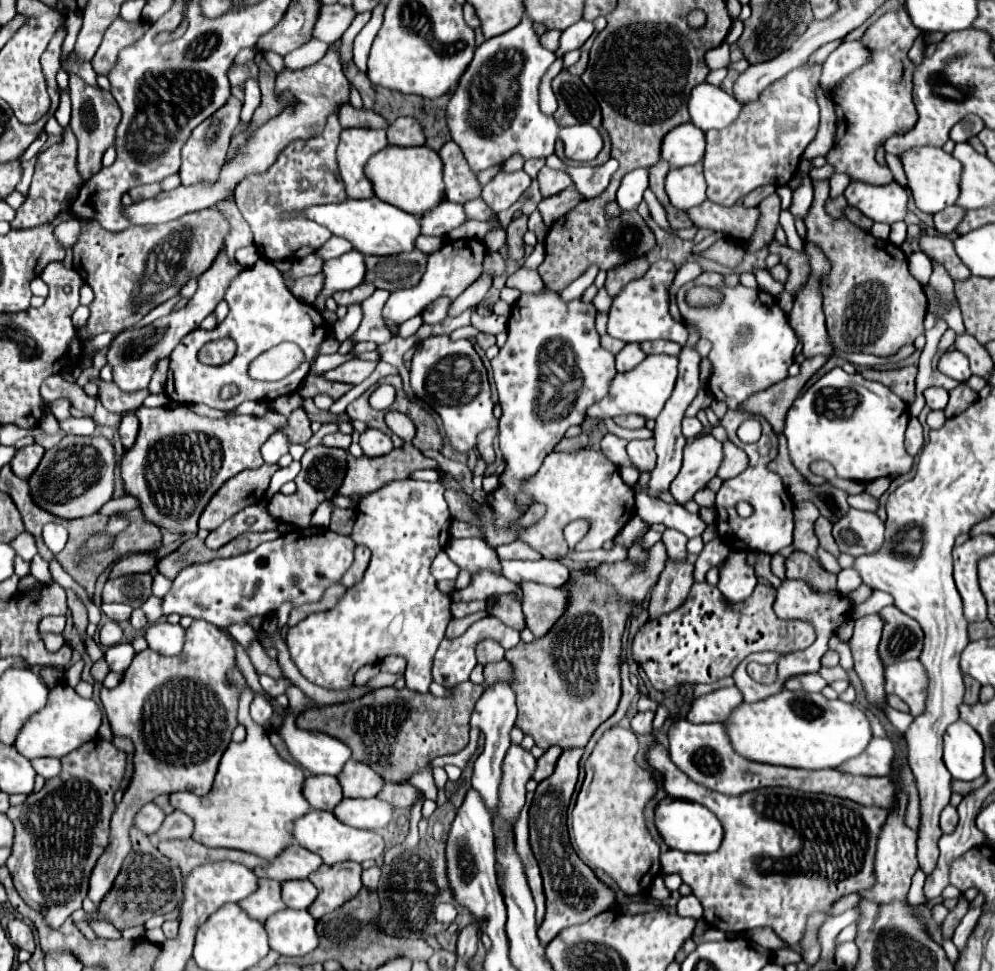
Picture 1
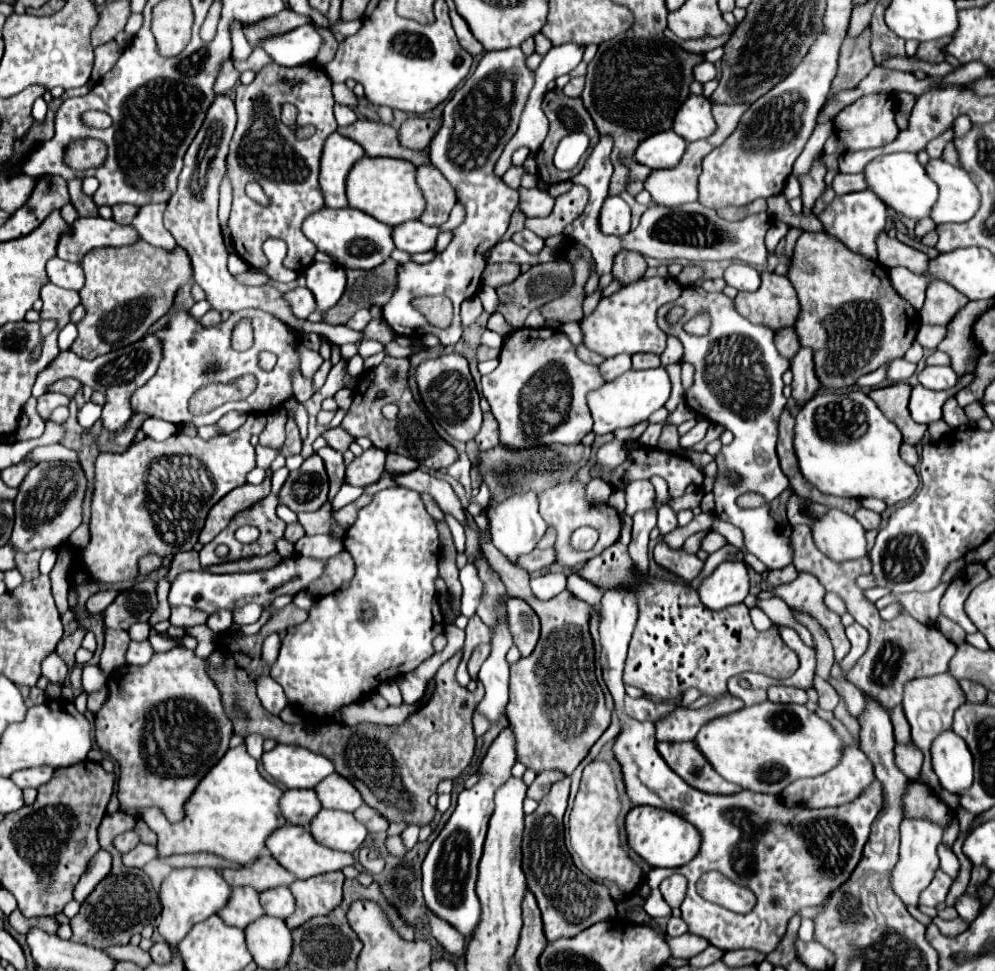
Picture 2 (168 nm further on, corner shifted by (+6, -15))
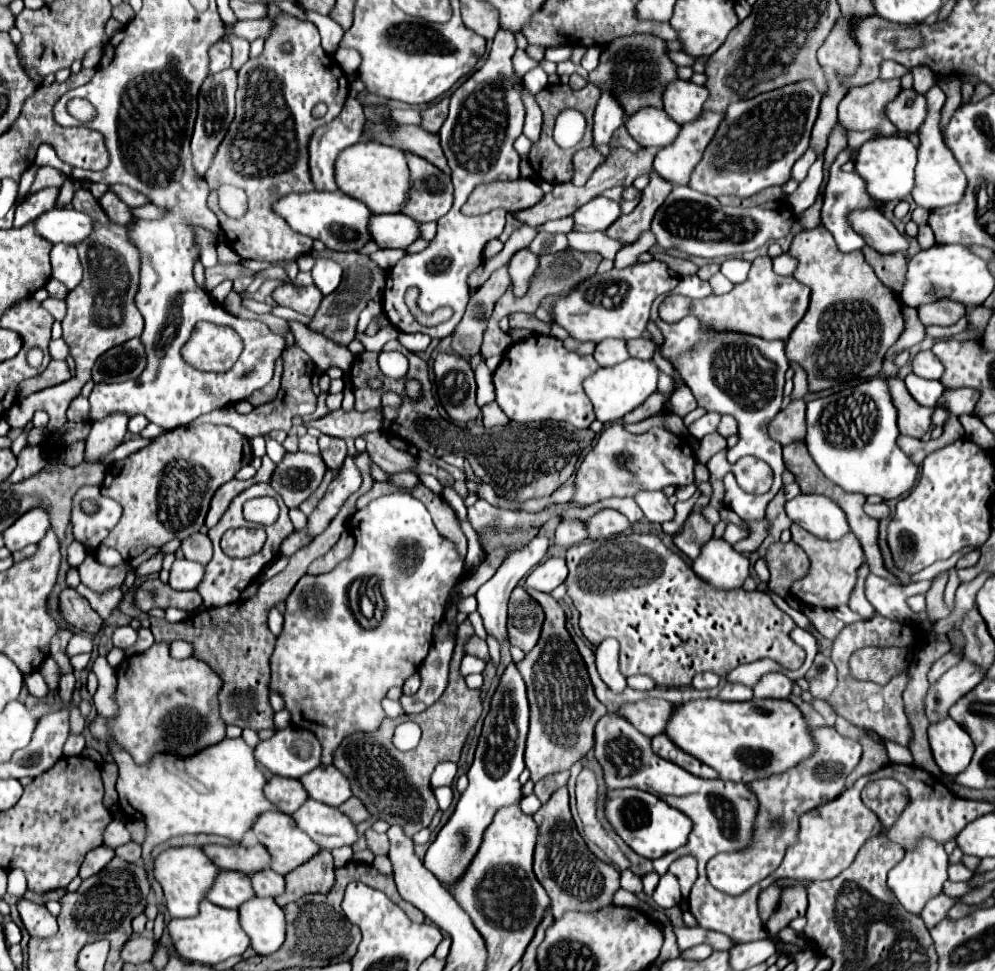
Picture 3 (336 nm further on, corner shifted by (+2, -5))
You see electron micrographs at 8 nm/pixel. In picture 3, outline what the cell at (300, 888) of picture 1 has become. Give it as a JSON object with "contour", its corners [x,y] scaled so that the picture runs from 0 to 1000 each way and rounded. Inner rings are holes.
{"contour":[[[272,894],[262,896],[260,900],[254,900],[252,910],[260,925],[276,925],[286,917],[286,904],[278,898],[274,898]]]}

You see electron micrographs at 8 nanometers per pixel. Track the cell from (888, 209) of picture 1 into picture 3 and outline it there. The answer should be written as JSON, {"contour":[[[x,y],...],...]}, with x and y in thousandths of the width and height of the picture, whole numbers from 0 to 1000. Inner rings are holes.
{"contour":[[[837,167],[835,171],[835,181],[833,181],[833,187],[829,192],[829,210],[825,214],[825,227],[827,227],[827,233],[837,241],[839,249],[841,249],[841,255],[845,260],[857,260],[857,257],[865,257],[869,253],[867,245],[855,235],[855,231],[851,229],[851,220],[855,216],[861,216],[861,214],[873,214],[873,212],[879,212],[879,208],[875,206],[875,202],[871,200],[869,196],[869,187],[863,179],[851,179],[845,175],[845,169],[843,167]]]}

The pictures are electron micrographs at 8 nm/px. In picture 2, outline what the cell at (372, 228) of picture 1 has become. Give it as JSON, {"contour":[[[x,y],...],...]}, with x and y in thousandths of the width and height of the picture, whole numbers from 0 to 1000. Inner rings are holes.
{"contour":[[[325,214],[305,229],[305,241],[319,253],[321,260],[331,262],[335,270],[345,276],[379,276],[397,257],[397,251],[393,251],[393,233],[373,225],[359,214]]]}

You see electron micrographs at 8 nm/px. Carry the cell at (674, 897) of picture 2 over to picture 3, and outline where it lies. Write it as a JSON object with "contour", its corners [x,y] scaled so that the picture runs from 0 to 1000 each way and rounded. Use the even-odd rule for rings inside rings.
{"contour":[[[684,882],[680,884],[674,892],[672,892],[672,898],[676,898],[680,904],[682,904],[682,910],[684,910],[684,921],[686,925],[692,923],[692,917],[696,912],[696,908],[701,906],[701,888],[698,884],[694,882]]]}

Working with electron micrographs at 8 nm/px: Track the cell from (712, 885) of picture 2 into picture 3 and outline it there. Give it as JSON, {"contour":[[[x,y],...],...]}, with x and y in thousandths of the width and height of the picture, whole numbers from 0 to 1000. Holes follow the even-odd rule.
{"contour":[[[817,750],[815,760],[819,760],[821,768],[815,781],[803,785],[803,789],[797,789],[789,797],[779,797],[777,801],[751,807],[751,812],[763,822],[763,838],[759,842],[759,867],[755,867],[751,875],[727,877],[711,888],[713,908],[721,917],[741,923],[773,902],[785,890],[790,874],[802,866],[803,840],[839,822],[849,809],[851,797],[865,783],[865,768],[859,762],[847,760],[839,750]]]}

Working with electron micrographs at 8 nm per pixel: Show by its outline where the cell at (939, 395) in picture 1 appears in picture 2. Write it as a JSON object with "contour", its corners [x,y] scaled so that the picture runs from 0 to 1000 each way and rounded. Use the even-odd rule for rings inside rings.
{"contour":[[[978,384],[969,385],[956,402],[949,403],[934,402],[934,400],[928,400],[926,395],[918,398],[916,412],[914,412],[916,428],[918,428],[924,437],[936,437],[936,435],[946,433],[948,414],[950,414],[952,410],[960,408],[964,402],[972,398],[978,391]]]}

